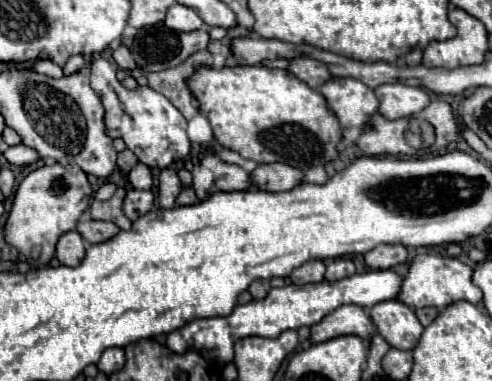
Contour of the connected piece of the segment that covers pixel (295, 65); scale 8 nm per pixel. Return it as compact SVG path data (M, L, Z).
M296 57L296 59L292 59L286 71L292 73L294 77L298 77L300 81L304 81L312 89L318 89L322 83L326 83L326 79L332 77L328 67L322 61L310 59L310 57Z

